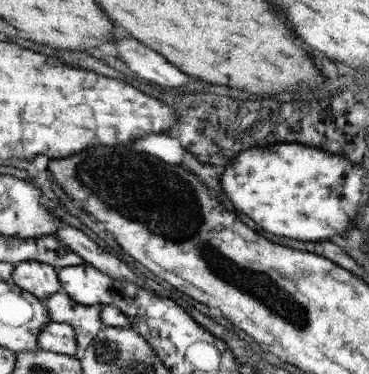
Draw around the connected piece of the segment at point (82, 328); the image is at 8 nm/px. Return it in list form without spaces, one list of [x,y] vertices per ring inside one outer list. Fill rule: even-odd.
[[[64,290],[55,292],[43,302],[49,311],[51,321],[63,322],[73,328],[77,339],[77,352],[80,354],[85,352],[85,349],[93,342],[99,330],[106,327],[99,317],[104,304],[87,306],[76,303]]]

